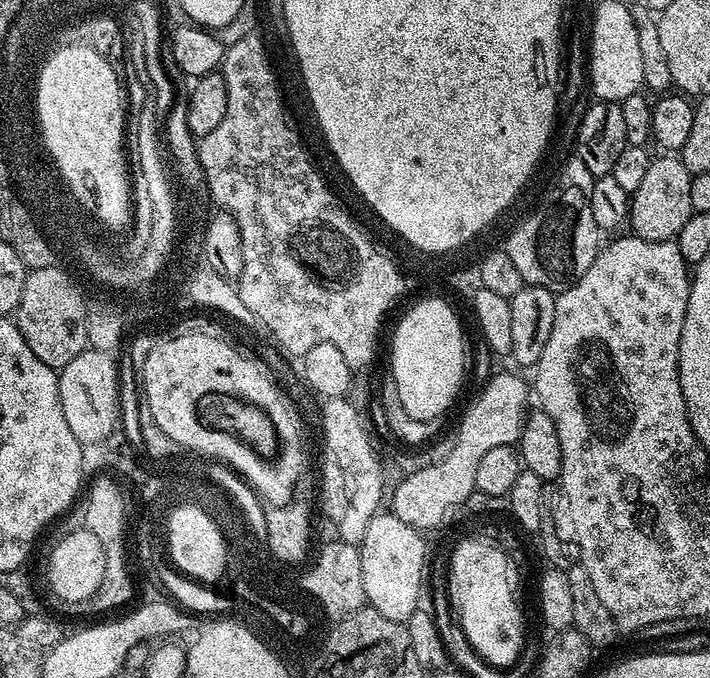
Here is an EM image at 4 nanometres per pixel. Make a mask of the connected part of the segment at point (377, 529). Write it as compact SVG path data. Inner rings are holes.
M378 514L358 547L361 556L362 583L367 603L386 618L407 622L421 603L420 583L426 580L424 540L419 531L393 514Z

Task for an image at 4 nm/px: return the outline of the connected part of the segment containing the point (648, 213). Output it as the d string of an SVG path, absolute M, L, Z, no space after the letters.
M660 154L650 162L638 190L630 196L631 231L650 242L676 240L682 226L691 218L693 210L690 202L690 182L693 175L686 170L679 155Z

